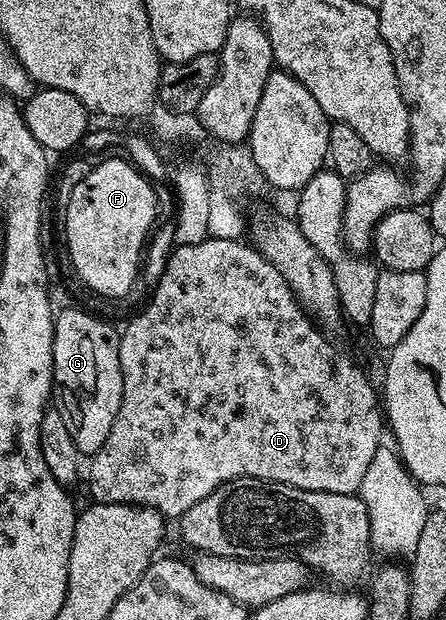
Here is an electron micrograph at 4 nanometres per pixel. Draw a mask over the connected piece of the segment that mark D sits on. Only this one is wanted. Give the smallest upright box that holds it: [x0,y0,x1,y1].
[87,238,383,520]

